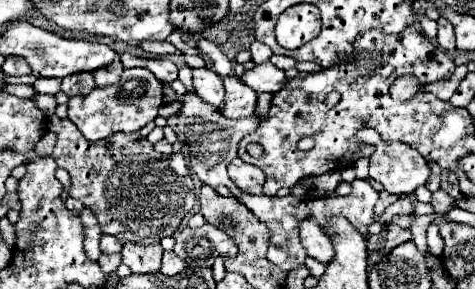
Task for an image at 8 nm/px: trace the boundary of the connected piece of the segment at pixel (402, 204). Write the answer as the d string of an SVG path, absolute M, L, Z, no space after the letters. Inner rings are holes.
M400 199L400 201L392 203L390 207L386 207L384 213L382 213L380 217L382 217L382 223L390 223L392 217L396 217L396 215L408 215L408 213L412 213L412 211L414 211L412 201L408 201L408 199Z

